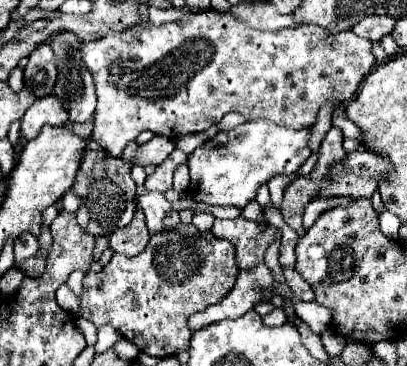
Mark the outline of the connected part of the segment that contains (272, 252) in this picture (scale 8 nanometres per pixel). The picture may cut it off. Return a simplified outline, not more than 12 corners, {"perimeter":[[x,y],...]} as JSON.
{"perimeter":[[281,237],[273,239],[265,253],[265,263],[277,281],[283,279],[279,265]]}

